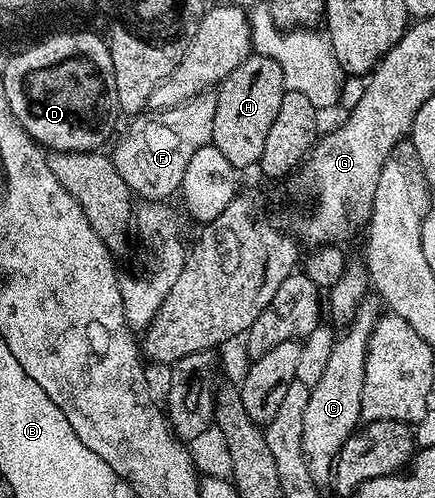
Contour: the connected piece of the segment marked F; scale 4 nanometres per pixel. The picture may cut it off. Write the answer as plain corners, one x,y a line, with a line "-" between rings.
203,92
179,106
173,106
172,109
143,112
131,121
133,123
129,126
126,136
120,136
115,141
117,144
114,150
112,149
111,158
133,195
143,201
167,201
172,194
175,195
179,191
190,157
198,148
213,141
212,129
217,103
217,97
213,93

